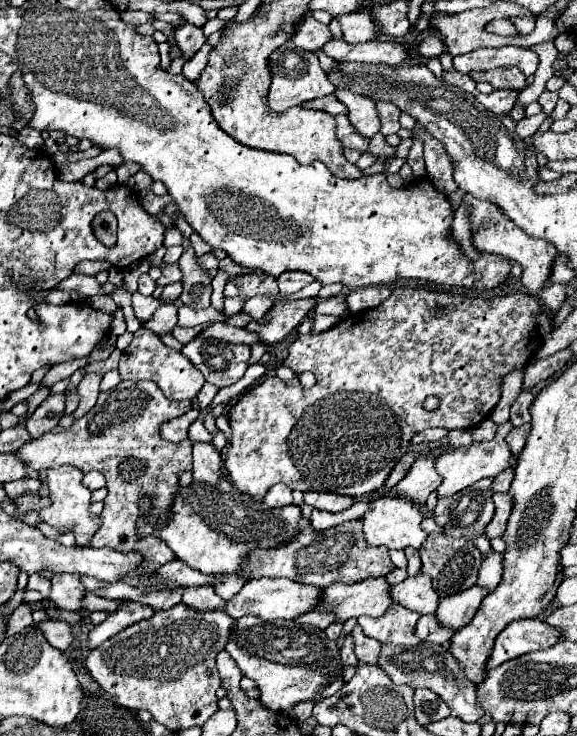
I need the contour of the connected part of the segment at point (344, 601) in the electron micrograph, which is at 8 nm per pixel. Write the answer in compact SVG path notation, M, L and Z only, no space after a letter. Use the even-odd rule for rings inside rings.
M365 579L353 585L329 585L329 589L321 589L321 601L317 603L317 611L319 613L333 613L337 617L337 621L347 621L351 617L361 617L361 615L369 615L369 617L381 617L389 607L391 607L393 599L391 599L391 585L383 579Z

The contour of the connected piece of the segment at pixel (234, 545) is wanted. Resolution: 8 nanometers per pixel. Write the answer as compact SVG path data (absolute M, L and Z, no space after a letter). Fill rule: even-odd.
M223 477L215 487L199 481L193 481L189 487L179 487L173 503L173 521L155 529L141 519L137 531L139 535L155 535L163 539L177 559L205 575L235 575L251 549L271 549L273 545L285 545L285 541L291 541L299 529L299 511L301 509L295 505L265 509L261 501L241 493L227 477Z

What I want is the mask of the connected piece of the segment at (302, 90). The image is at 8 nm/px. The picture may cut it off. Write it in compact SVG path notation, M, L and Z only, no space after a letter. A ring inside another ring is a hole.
M287 41L287 45L281 45L271 57L269 57L269 71L271 71L271 87L269 87L269 109L281 113L289 107L301 105L309 99L325 97L335 91L335 85L329 81L329 77L319 67L319 59L315 51L303 51L293 45L293 41Z

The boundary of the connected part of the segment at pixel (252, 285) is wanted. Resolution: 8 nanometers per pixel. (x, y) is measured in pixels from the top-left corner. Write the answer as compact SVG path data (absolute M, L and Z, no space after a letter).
M259 271L259 273L233 277L225 285L225 297L241 297L243 301L247 301L249 297L255 297L255 295L279 295L275 277Z

